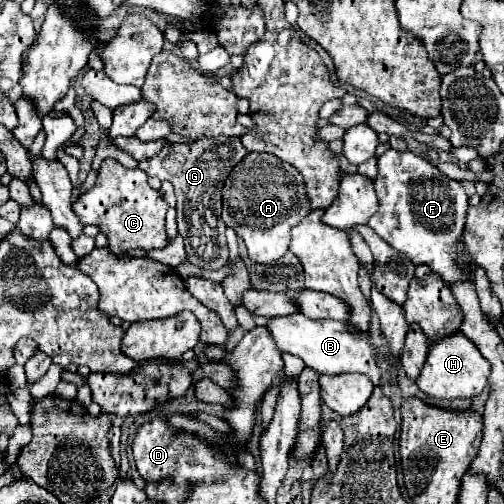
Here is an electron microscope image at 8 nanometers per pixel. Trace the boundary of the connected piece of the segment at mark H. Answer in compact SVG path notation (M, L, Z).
M458 332L430 346L430 354L424 362L422 374L416 380L416 384L424 394L434 396L438 400L472 398L482 394L482 390L488 386L488 378L490 378L490 362L480 354L480 350L466 336L462 336L462 332Z

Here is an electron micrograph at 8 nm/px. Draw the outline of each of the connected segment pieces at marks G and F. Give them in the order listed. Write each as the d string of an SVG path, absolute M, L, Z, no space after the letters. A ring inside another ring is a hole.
M218 136L218 138L200 138L188 144L170 144L164 146L154 158L146 158L138 162L138 168L148 176L158 176L160 180L168 180L176 190L176 222L178 232L186 246L186 260L200 266L218 270L228 262L228 246L226 246L226 224L222 222L222 186L230 174L230 168L238 164L246 156L246 148L240 138L234 136Z
M388 148L378 158L378 176L374 178L378 194L378 212L370 218L368 226L386 240L394 250L406 254L414 266L428 266L430 272L440 274L446 286L462 280L472 280L472 262L458 258L456 244L462 240L468 194L462 184L444 176L428 160L412 154Z

